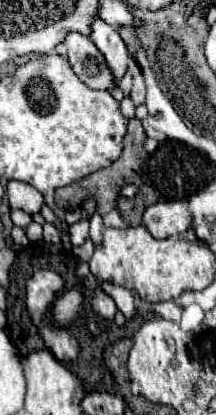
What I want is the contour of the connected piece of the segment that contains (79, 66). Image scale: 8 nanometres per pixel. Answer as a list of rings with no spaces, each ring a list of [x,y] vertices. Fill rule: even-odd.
[[[70,32],[62,44],[66,48],[66,56],[76,76],[86,86],[94,88],[94,72],[98,72],[98,88],[104,90],[104,76],[112,76],[112,74],[110,74],[110,68],[106,66],[104,56],[94,46],[94,42],[84,34]]]

